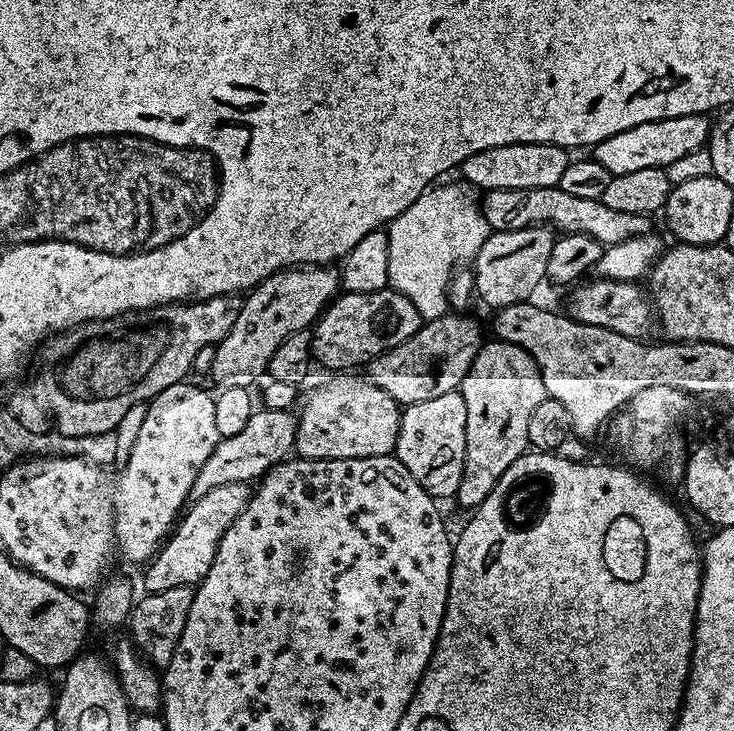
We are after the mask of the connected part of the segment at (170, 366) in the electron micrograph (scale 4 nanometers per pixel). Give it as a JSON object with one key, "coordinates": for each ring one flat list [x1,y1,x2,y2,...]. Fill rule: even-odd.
{"coordinates":[[233,294,230,296,215,296,214,298,210,298,209,300,194,300,191,302,177,302,175,304,159,304,156,308,143,308,141,312,122,312,118,316,111,316,110,318,106,318,105,320,88,320,87,322,85,322,85,324,78,324,74,328,55,333,49,336,47,340,43,341,43,343,39,345,38,351,35,353,34,356,34,364,36,360,36,369,34,369,32,373,30,373,31,371,27,373,27,376,29,376,28,381,26,381,25,384,20,384,17,386,16,389,13,390,12,397,10,397,8,403,6,403,6,408,10,412,12,412,14,418,16,418,18,422,26,426,27,430,40,432,56,431,58,434,70,436,96,435,102,434,103,432,111,432,116,429,116,427,118,426,118,422,122,422,122,417,124,417,124,415,126,414,126,410,130,409,130,406,138,406,139,404,150,401,162,390,166,390,166,386,174,386,175,384,181,383,181,381,183,381,185,377,187,377,184,375,189,375,189,373,192,372,192,363,194,362,194,358,197,357,198,350,201,350,207,344,217,345,222,338,226,338,226,334,230,334,230,326,234,326,234,318,238,318,241,303,241,297,239,295]]}

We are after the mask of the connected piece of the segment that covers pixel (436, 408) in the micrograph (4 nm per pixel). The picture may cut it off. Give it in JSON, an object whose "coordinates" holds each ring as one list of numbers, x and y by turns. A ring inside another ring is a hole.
{"coordinates":[[460,391,441,394,426,402,407,405,400,414,396,459,410,470,414,482,434,498,455,497,464,473,466,454,466,402]]}

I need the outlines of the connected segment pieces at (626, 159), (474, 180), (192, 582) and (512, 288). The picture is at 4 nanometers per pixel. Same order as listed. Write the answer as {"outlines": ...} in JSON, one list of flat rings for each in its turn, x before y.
{"outlines":[[[707,115,683,116,682,118,666,118,654,122,642,122,642,126,630,126,630,130,622,130,622,134,614,134,594,146,594,159,612,176,631,174,634,170,647,168,668,169,670,162,692,154,694,150,705,147,708,142,710,120]],[[507,144,506,146,494,146,490,150,478,150,478,154,470,154,460,164,459,175,464,176,473,189,489,192,490,190,542,190,543,188,555,188,559,185,562,174,570,159,569,149,559,148,553,144]],[[248,484,218,486,210,494,197,496,187,505,170,535,161,543,157,553,143,569,145,589,148,592,174,590,174,586,195,586,210,570,222,534,244,510,250,499]],[[533,226,522,230,492,232,474,261,474,292,492,310,511,304,522,304,540,283,546,280,546,262,550,258,554,232,548,226]]]}

